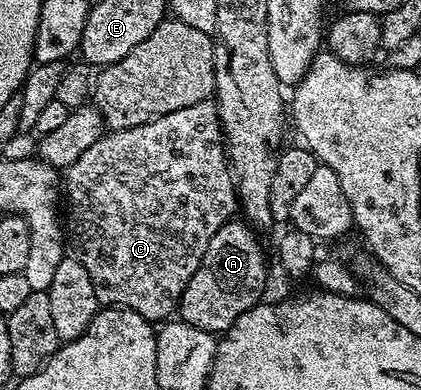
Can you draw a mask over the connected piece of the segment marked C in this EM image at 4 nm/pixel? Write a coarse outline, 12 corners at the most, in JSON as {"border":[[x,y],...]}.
{"border":[[212,99],[63,176],[98,305],[178,311],[239,212]]}

